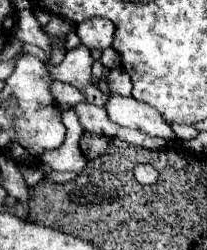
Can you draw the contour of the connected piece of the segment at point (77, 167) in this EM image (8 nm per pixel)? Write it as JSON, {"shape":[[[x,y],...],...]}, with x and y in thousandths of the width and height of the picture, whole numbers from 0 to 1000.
{"shape":[[[353,428],[304,436],[304,492],[324,508],[324,548],[295,588],[275,588],[266,604],[227,604],[217,652],[237,668],[256,668],[256,684],[353,684],[382,700],[391,684],[411,684],[420,636],[401,628],[391,588],[382,588],[401,508],[391,508]]]}

